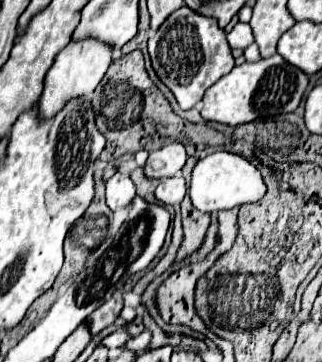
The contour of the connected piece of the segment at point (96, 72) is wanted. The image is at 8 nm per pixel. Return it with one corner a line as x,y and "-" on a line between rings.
81,40
81,42
67,44
57,54
55,64
51,66
51,70
45,76
45,90
37,104
39,118
41,120
53,118
65,106
65,102
73,100
73,98
89,98
93,94
93,90
97,88
97,84
101,82
101,78
105,76
109,64
111,64
111,48
105,46
103,42

